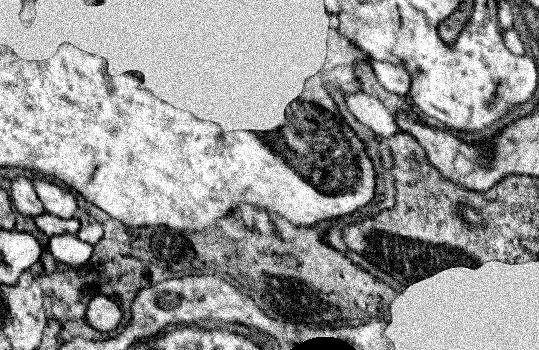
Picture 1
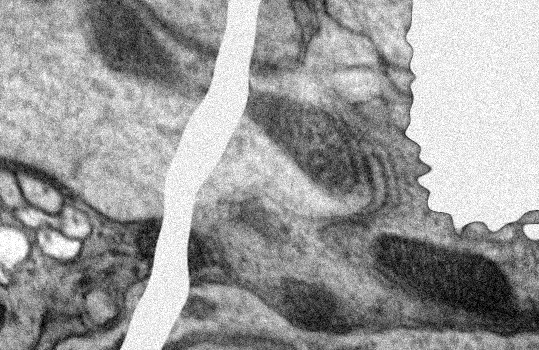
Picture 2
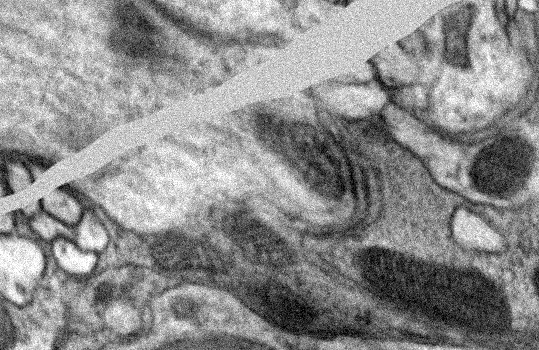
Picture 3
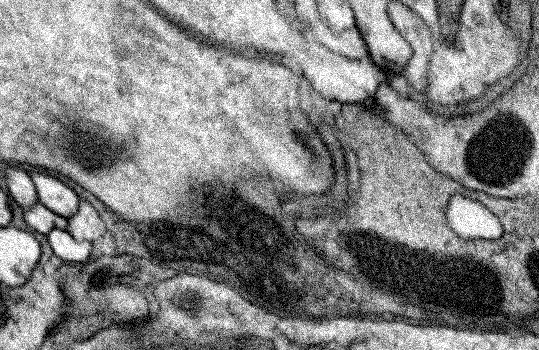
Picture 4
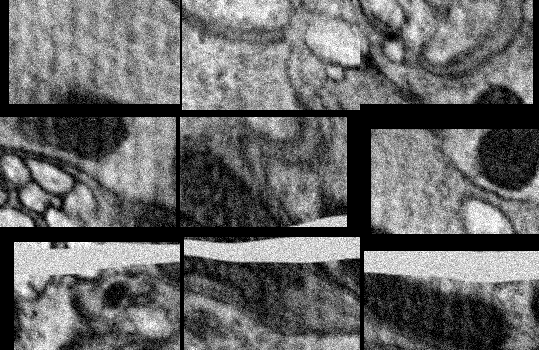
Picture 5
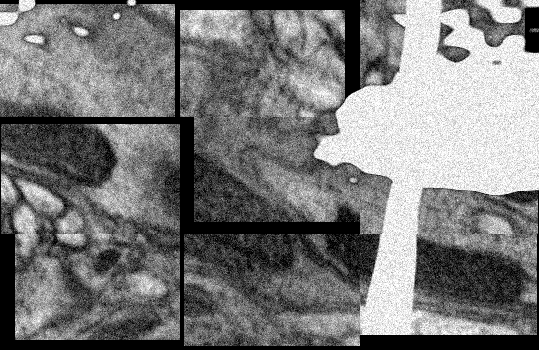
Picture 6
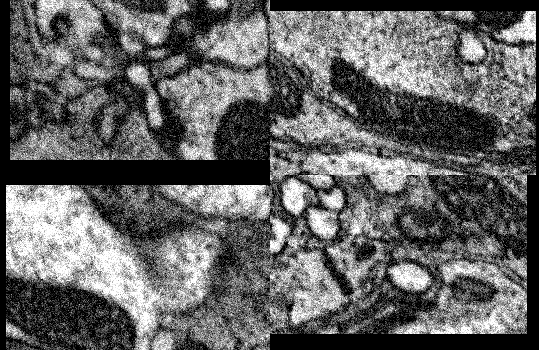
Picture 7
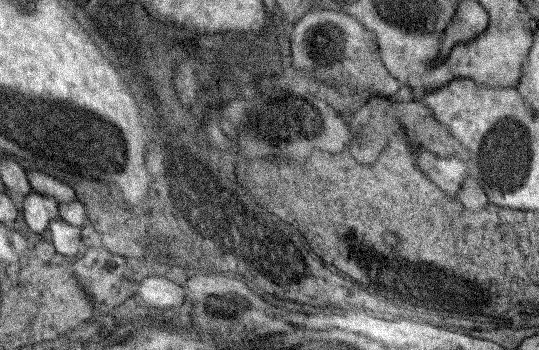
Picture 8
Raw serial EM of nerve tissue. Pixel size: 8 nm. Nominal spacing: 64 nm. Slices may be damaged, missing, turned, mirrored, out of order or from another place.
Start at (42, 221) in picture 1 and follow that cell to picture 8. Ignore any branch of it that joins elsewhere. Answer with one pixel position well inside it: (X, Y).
(39, 210)

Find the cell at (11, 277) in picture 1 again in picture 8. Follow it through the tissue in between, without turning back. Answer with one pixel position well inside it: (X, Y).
(6, 244)

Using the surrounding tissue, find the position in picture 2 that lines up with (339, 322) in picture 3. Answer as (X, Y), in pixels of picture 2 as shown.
(354, 313)

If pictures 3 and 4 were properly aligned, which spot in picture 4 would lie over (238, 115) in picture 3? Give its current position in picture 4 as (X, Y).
(233, 102)

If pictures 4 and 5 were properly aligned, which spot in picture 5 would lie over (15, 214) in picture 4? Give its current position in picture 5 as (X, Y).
(11, 195)

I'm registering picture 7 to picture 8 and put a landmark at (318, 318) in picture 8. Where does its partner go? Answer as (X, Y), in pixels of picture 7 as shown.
(314, 153)

